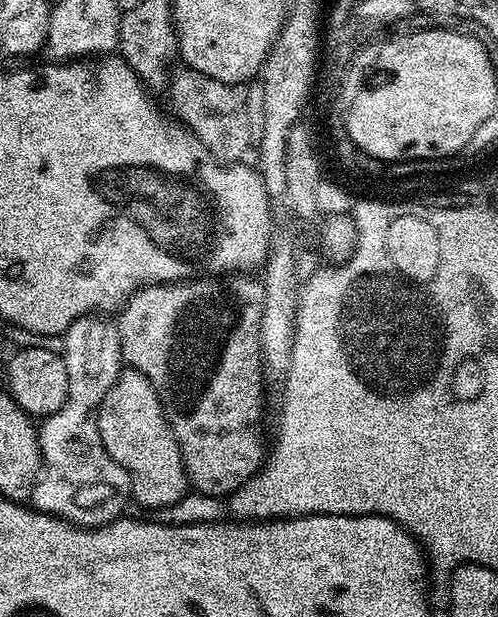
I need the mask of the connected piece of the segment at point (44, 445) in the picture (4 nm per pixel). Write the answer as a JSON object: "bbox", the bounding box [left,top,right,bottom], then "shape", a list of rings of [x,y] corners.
{"bbox":[30,317,131,528],"shape":[[[110,317],[79,318],[62,339],[61,353],[69,376],[69,392],[63,407],[42,419],[38,427],[43,464],[30,496],[34,509],[41,513],[55,514],[66,522],[88,528],[115,521],[126,511],[123,509],[131,498],[129,476],[125,468],[105,452],[99,431],[99,405],[125,366],[119,327],[107,318]]]}

